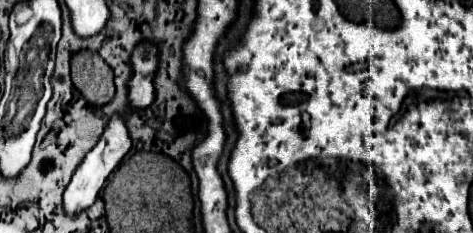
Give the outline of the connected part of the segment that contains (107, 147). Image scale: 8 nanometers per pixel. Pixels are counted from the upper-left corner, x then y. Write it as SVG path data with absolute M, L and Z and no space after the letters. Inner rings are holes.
M122 115L112 117L110 123L106 125L106 131L102 133L98 145L84 157L84 163L80 163L80 167L76 169L70 185L64 191L64 213L66 215L78 215L82 211L88 211L96 203L96 199L100 197L100 191L104 189L110 173L120 165L120 161L130 151L130 147L132 147L132 139L128 135L128 129L124 125Z

